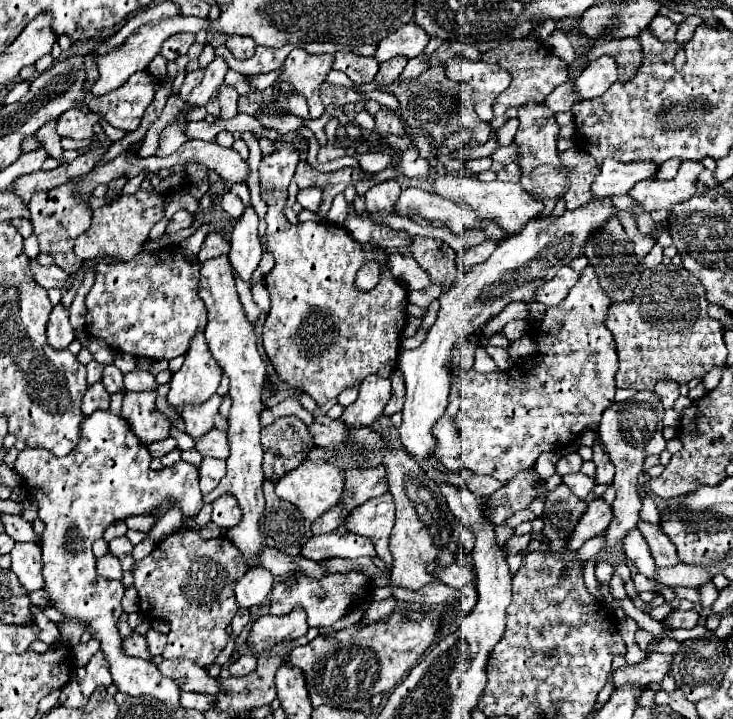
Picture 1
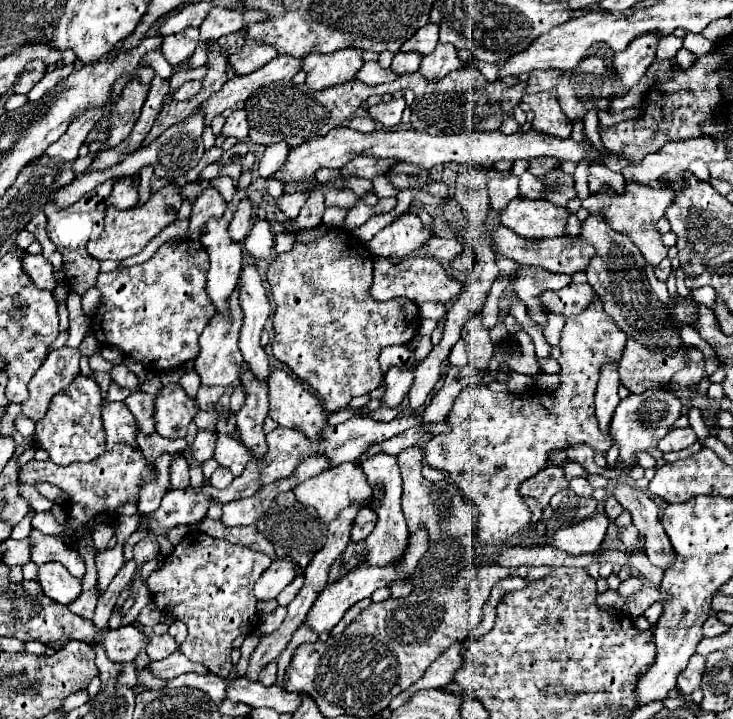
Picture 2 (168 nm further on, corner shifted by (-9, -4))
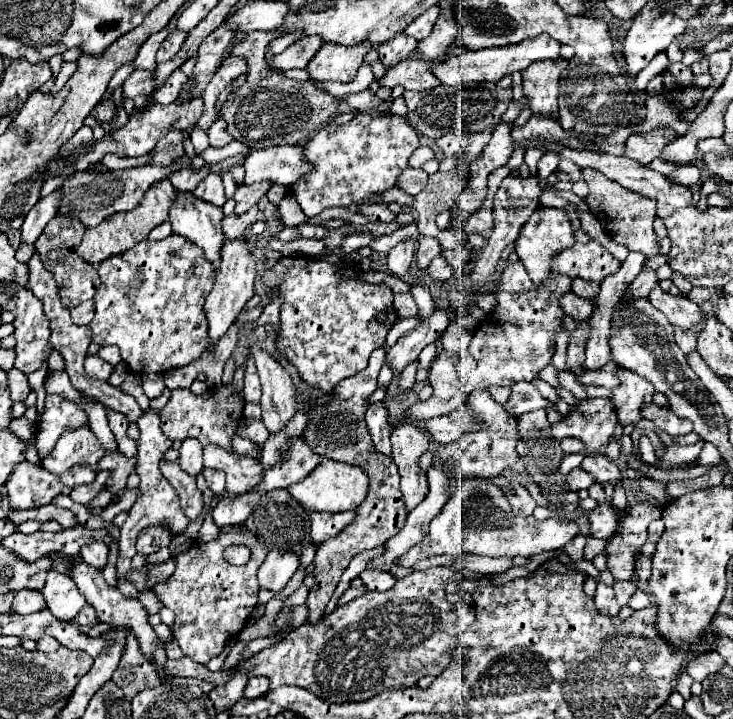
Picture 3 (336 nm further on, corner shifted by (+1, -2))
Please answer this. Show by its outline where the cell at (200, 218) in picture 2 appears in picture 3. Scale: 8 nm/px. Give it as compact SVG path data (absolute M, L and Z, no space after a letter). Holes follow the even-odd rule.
M210 173L194 191L194 195L198 199L204 199L212 205L222 207L226 203L226 195L224 195L224 185L222 185L222 177L220 173Z

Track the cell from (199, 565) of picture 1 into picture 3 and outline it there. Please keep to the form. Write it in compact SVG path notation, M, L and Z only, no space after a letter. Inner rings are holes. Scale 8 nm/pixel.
M232 531L222 533L216 541L210 543L194 541L194 545L186 553L174 557L174 575L164 583L154 585L154 593L164 607L176 613L172 633L184 655L192 657L196 663L206 665L212 657L222 653L228 639L244 629L252 609L258 605L260 585L256 579L256 571L264 563L266 553L268 549L250 531ZM232 543L244 543L246 547L250 547L252 557L246 565L236 567L224 561L222 553Z

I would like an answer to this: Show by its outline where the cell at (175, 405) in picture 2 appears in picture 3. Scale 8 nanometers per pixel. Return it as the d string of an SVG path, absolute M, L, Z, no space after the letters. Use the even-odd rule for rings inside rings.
M240 365L232 377L232 383L220 385L220 387L210 387L204 395L194 395L190 389L172 391L168 405L160 411L164 435L168 435L172 441L176 441L176 439L184 441L184 439L192 437L192 439L198 439L204 447L216 445L216 447L222 447L222 449L234 453L232 437L238 431L242 411L244 411L244 395L242 395L244 371L246 371L246 365Z

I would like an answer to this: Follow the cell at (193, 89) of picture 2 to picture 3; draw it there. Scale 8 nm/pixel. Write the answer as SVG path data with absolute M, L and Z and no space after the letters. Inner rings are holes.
M176 69L176 71L172 71L172 75L154 91L152 99L154 99L156 103L160 103L160 105L170 105L170 103L174 103L174 101L178 99L178 93L180 93L180 89L182 89L184 83L186 83L186 75L184 75L180 69Z

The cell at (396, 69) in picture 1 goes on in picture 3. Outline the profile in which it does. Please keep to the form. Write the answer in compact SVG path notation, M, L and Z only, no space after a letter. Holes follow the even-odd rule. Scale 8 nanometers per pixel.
M400 31L398 35L394 35L394 39L390 39L388 43L382 43L378 47L380 53L380 61L384 65L396 65L400 61L404 61L408 57L408 53L418 45L418 41L414 37L408 37L404 31Z

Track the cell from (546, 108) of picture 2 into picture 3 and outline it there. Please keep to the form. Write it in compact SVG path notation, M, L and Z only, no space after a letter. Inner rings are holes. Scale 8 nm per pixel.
M554 59L532 63L522 71L524 95L536 115L552 117L558 111L558 81L566 67L566 59Z

